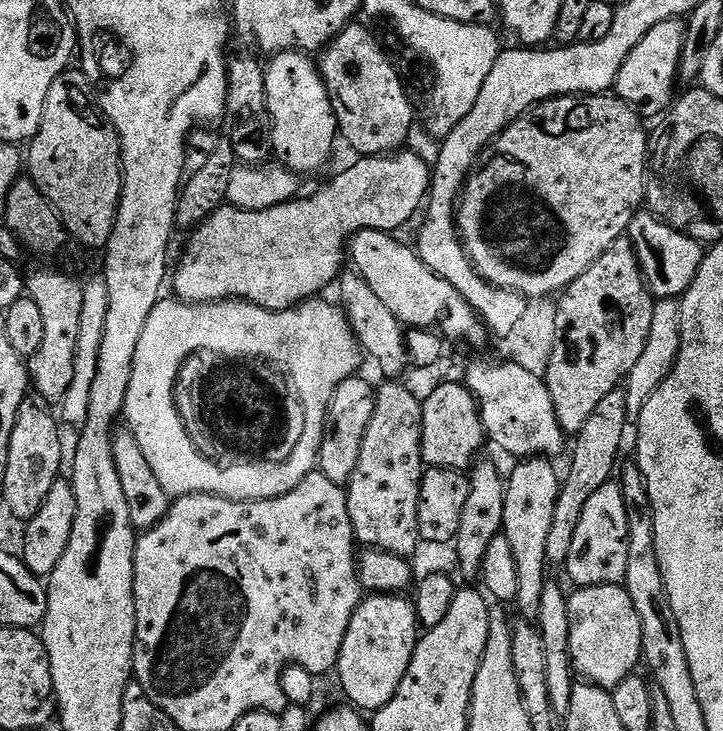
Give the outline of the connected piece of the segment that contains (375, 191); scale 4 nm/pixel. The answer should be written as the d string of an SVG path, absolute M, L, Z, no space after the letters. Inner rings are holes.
M401 151L399 154L389 154L386 156L365 156L357 159L357 164L349 166L345 172L340 172L325 188L317 190L313 196L297 198L295 200L287 200L284 204L274 206L270 210L258 210L257 212L247 212L241 208L233 208L225 206L219 208L217 212L213 212L210 218L206 218L206 222L202 222L191 233L192 236L188 240L188 249L184 252L184 257L180 260L180 265L175 265L174 275L171 277L170 284L176 287L175 295L179 299L190 304L212 304L216 300L249 300L254 306L262 306L271 312L281 312L282 310L290 310L295 308L297 304L304 303L321 295L323 288L328 288L337 283L338 277L346 264L346 249L348 241L352 239L355 232L361 232L367 228L374 230L382 230L383 232L395 233L396 228L400 228L403 224L408 224L412 220L412 215L421 211L422 205L425 203L428 194L428 185L430 183L430 164L424 161L416 152Z

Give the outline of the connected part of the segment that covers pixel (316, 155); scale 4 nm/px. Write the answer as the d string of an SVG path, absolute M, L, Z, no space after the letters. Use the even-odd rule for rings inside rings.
M277 52L267 61L264 69L266 78L266 98L272 119L272 150L275 159L283 164L289 172L320 172L332 156L332 147L338 144L336 115L328 88L320 76L317 61L311 55L302 52Z

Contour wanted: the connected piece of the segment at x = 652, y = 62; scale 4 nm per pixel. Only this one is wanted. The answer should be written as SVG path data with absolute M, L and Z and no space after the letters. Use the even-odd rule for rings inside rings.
M680 20L658 22L658 26L654 26L654 30L650 30L646 38L642 38L642 42L634 46L634 50L630 50L630 58L622 62L622 70L618 70L616 79L615 95L631 104L641 117L660 116L663 112L665 115L671 109L677 95L676 71L683 45L684 24Z

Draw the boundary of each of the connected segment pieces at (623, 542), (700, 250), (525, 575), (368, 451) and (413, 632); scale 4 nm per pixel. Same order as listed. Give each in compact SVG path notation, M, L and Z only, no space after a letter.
M609 482L598 486L590 494L590 502L582 509L574 543L570 545L570 558L566 565L568 576L576 588L589 588L603 584L623 585L626 578L626 554L628 553L628 519L624 489L619 483Z
M641 210L630 222L626 233L632 242L632 249L644 273L644 283L653 297L673 299L683 296L685 290L694 282L704 261L705 245L685 232L679 232L671 223L659 220L652 212Z
M524 458L512 473L507 473L504 493L503 536L510 542L510 554L514 554L514 566L518 566L518 594L515 607L520 607L519 615L534 618L542 602L542 590L546 583L544 571L550 568L546 558L546 537L550 535L550 522L554 522L554 506L560 497L561 477L556 476L556 468L548 458Z
M384 382L384 385L376 388L374 418L370 418L370 426L366 426L366 436L358 454L358 466L354 466L354 474L348 479L346 491L350 522L354 526L357 541L369 549L408 558L416 544L421 543L418 534L418 494L420 479L424 477L426 467L422 458L424 405L419 395L416 397L406 385L400 383L404 382Z
M365 595L350 618L334 669L335 675L340 675L340 688L348 699L345 701L364 714L375 714L386 706L398 694L402 678L406 678L417 639L416 606L407 595Z

